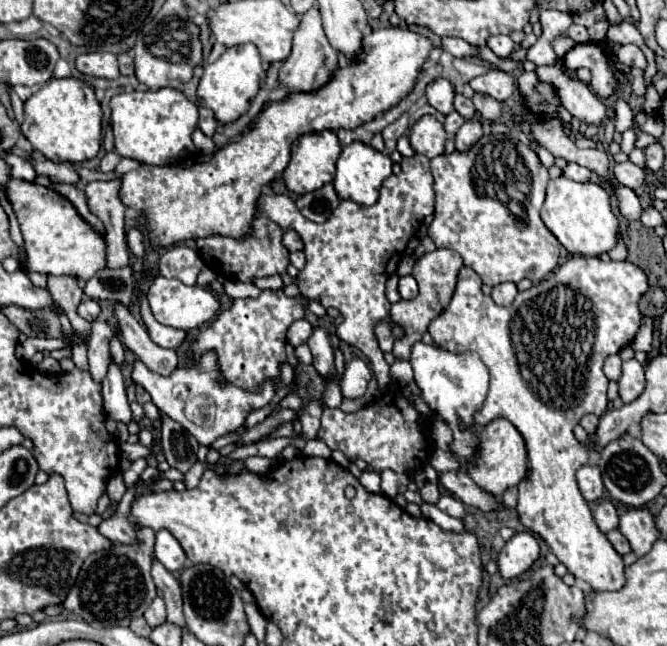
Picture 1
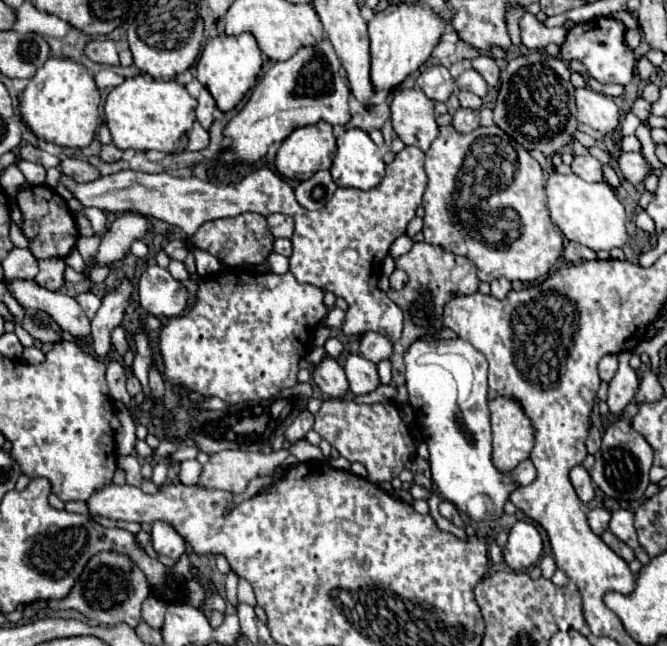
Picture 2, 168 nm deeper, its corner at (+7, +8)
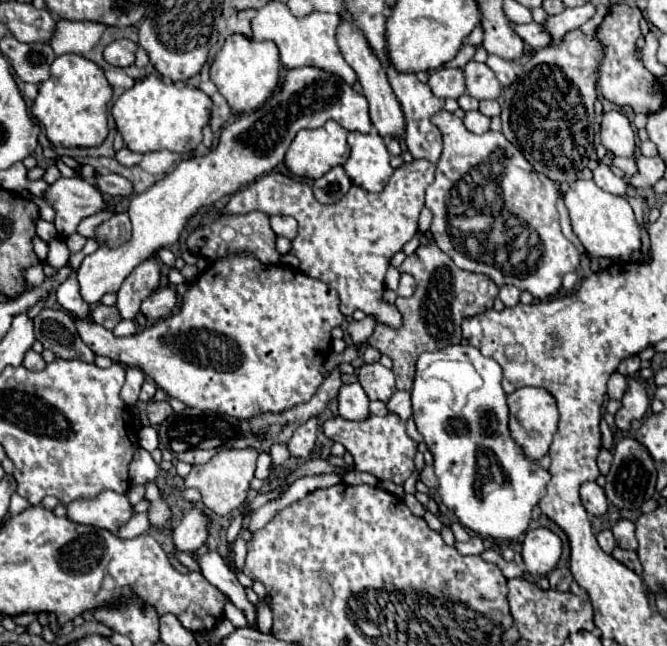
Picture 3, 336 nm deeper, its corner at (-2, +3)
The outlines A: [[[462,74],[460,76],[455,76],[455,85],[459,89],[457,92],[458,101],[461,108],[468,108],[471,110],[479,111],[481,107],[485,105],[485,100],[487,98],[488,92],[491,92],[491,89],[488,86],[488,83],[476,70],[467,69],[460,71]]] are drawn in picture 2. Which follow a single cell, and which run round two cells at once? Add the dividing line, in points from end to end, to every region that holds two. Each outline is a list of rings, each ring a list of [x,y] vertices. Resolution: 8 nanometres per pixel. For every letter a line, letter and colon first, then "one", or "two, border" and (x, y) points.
A: two, border (459, 90), (466, 89), (484, 100)

